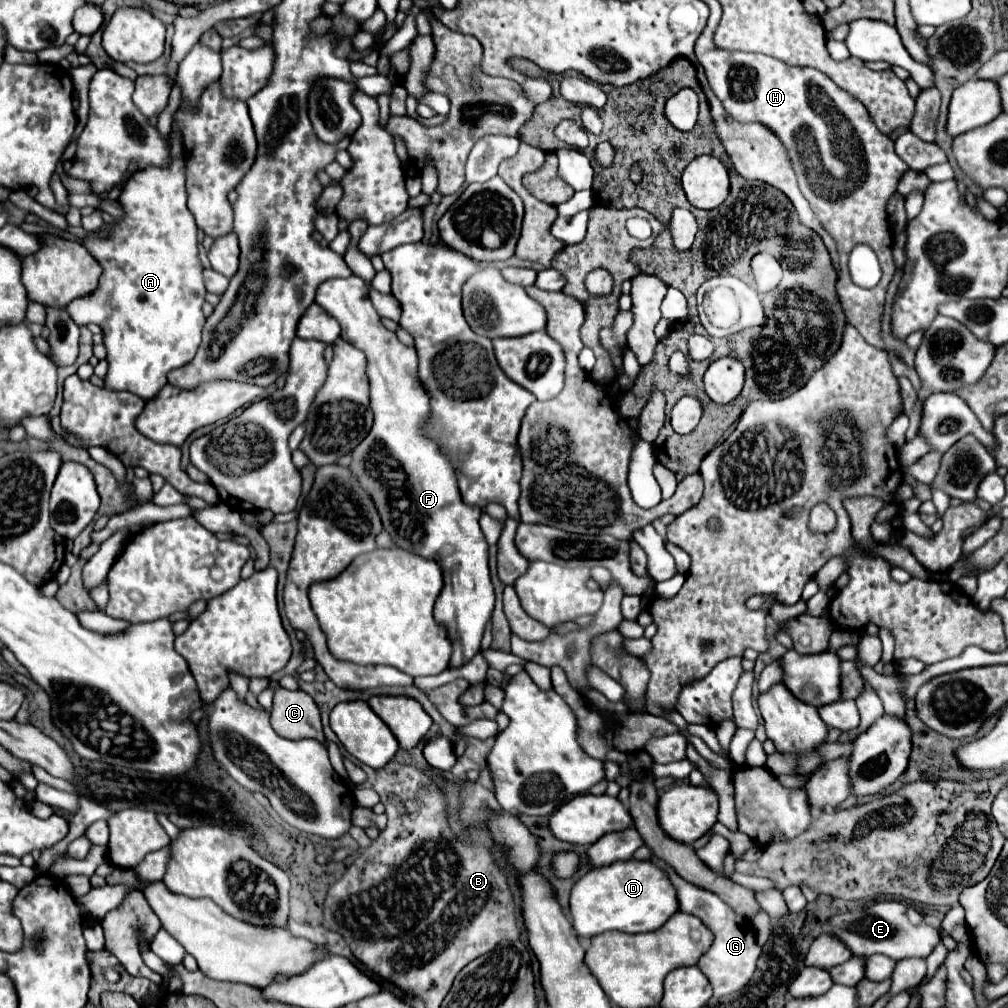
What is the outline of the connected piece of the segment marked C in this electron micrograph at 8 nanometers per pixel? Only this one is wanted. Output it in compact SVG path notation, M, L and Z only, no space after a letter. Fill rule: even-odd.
M279 688L275 692L271 708L271 726L277 734L291 740L315 738L325 742L319 708L303 690L291 692Z

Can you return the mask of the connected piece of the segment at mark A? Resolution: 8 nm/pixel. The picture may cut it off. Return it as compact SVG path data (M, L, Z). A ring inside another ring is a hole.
M169 154L169 168L145 168L145 172L135 172L123 186L117 202L121 204L123 214L115 218L115 224L103 224L95 232L105 232L105 236L83 238L83 246L103 266L99 288L95 288L89 296L73 300L67 306L67 312L79 326L89 322L101 326L109 362L105 388L113 392L129 390L149 400L161 386L165 386L165 374L169 370L185 366L193 360L201 344L201 330L205 326L201 306L205 304L207 288L203 282L203 264L197 248L197 224L187 208L185 156L175 158Z

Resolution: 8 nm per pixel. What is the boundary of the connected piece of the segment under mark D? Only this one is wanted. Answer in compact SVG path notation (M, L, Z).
M635 858L589 870L575 882L569 906L573 930L583 938L591 938L607 930L619 930L627 934L651 932L661 928L679 908L675 888L671 886L667 874L655 864Z

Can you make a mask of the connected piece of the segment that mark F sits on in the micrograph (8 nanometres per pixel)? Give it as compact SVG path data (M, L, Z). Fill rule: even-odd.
M359 276L327 280L317 288L315 302L341 324L341 338L367 356L369 398L375 422L365 440L353 450L349 468L373 496L395 546L435 560L441 566L445 584L435 602L433 616L445 626L453 646L449 668L461 668L481 652L481 638L495 604L487 542L479 528L481 510L463 504L451 464L439 454L437 444L423 434L421 424L429 416L429 396L417 378L415 348L403 346L381 324L365 282Z

